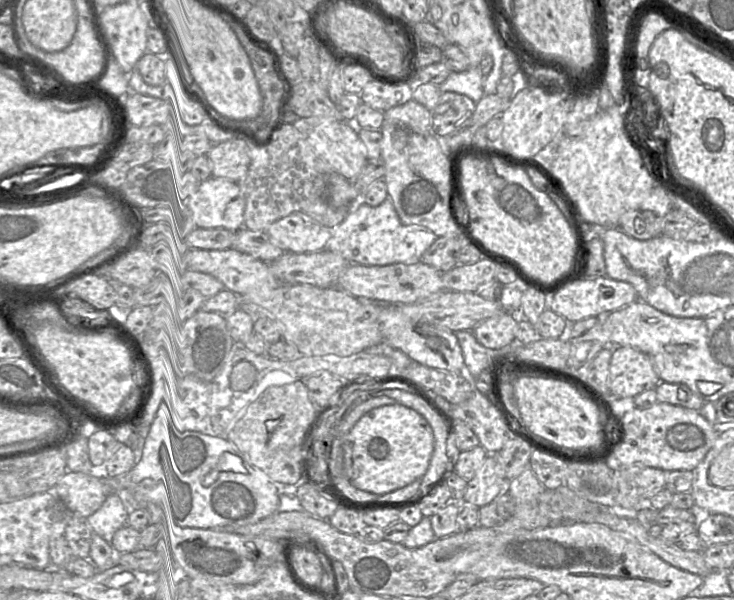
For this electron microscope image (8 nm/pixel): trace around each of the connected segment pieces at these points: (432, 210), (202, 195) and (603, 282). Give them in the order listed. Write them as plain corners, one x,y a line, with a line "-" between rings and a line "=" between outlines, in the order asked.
411,99
384,112
380,129
381,158
385,164
384,182
388,197
404,225
423,226
438,237
462,235
470,240
464,218
459,149
444,151
439,137
433,133
430,110
=
210,177
199,183
196,191
187,199
187,206
196,227
239,230
243,227
246,200
238,182
=
607,276
584,277
569,283
553,294
550,309
561,315
567,322
577,322
590,317
604,317
637,300
638,294
635,288
627,282
613,280

